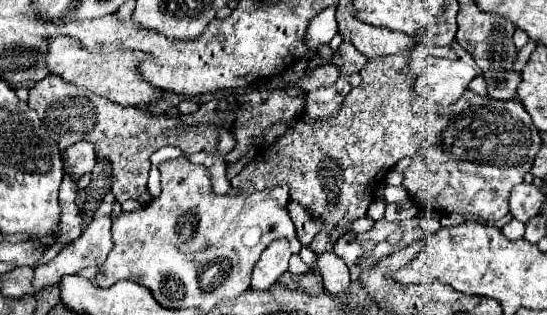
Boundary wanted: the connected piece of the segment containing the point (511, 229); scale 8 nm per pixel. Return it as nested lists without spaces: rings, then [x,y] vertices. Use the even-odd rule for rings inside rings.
[[[513,218],[507,226],[503,226],[503,234],[507,236],[507,238],[523,238],[523,232],[525,232],[525,224],[521,222],[521,220],[517,220],[517,218]]]

